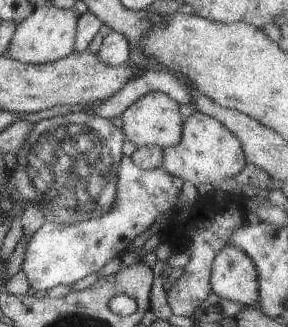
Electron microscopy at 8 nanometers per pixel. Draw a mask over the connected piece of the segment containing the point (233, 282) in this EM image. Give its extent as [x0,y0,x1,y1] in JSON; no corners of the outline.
[211,246,259,307]

